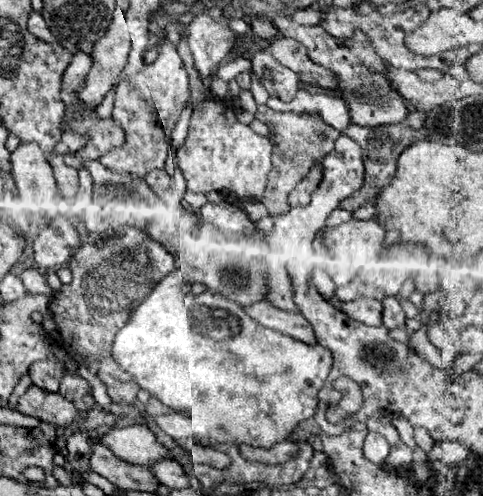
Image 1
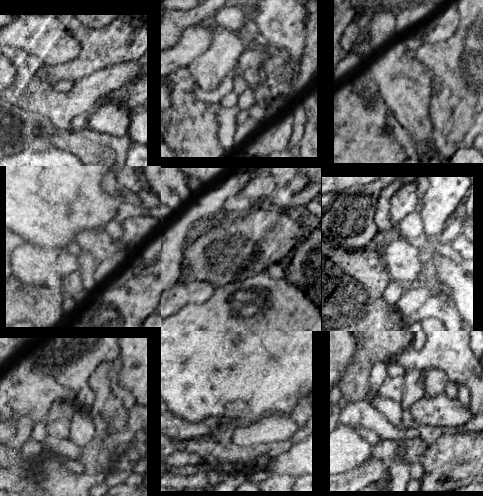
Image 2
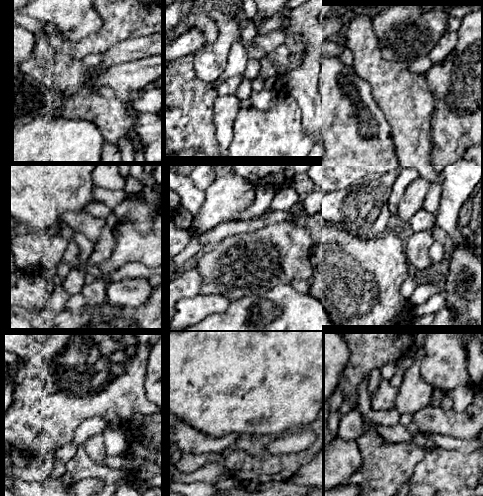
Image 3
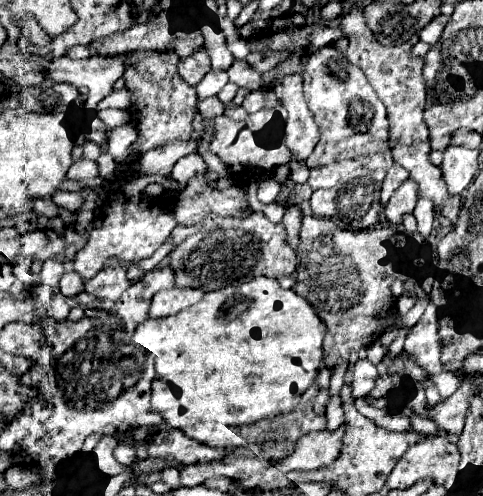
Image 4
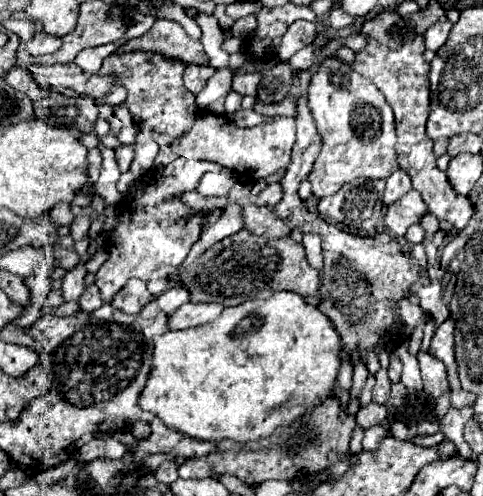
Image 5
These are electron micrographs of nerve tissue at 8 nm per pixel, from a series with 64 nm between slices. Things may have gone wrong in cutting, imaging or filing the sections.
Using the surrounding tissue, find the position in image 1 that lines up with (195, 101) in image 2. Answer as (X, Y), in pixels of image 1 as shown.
(299, 114)

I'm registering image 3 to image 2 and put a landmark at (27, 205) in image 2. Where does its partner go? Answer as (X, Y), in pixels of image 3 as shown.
(22, 196)

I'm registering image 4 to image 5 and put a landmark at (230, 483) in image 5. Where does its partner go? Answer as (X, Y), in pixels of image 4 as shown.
(233, 489)

